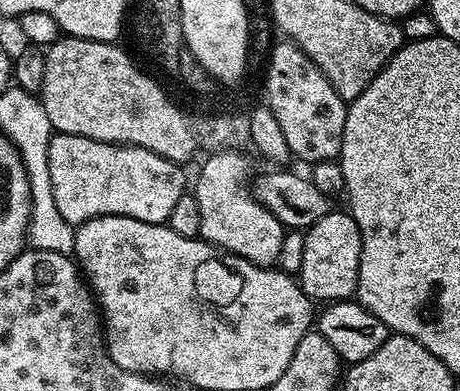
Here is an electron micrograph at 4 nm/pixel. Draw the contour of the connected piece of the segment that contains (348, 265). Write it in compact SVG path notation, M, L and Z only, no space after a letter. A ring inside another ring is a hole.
M331 209L316 225L305 228L304 261L300 261L296 276L300 290L315 301L349 300L358 289L361 252L362 238L356 221L345 210Z

